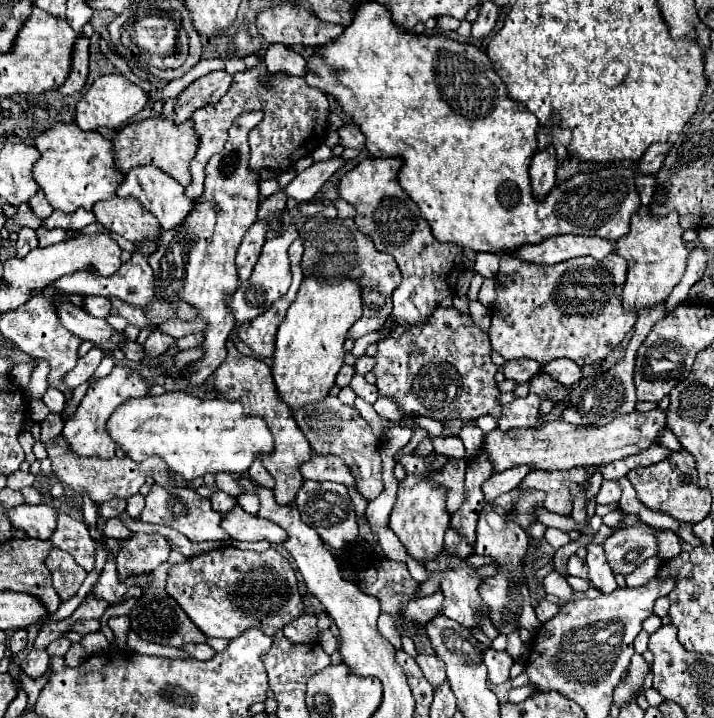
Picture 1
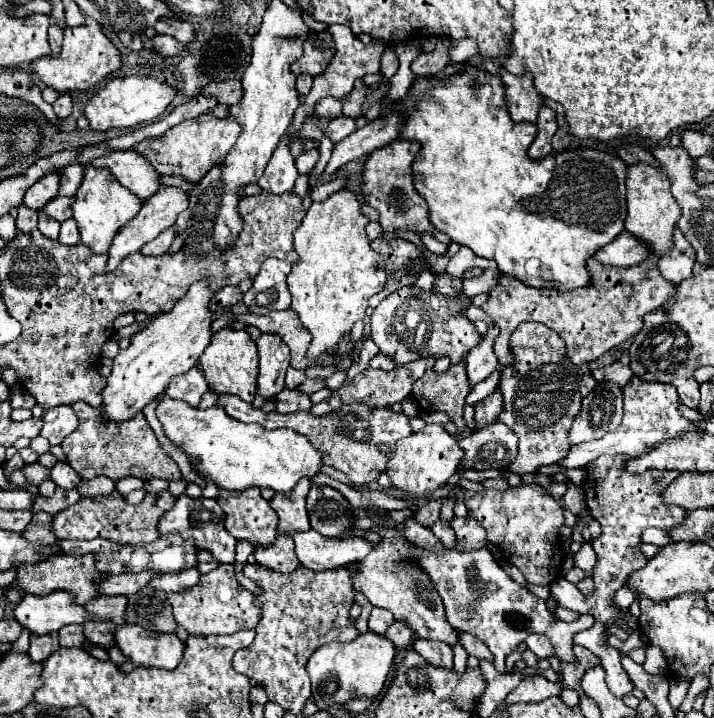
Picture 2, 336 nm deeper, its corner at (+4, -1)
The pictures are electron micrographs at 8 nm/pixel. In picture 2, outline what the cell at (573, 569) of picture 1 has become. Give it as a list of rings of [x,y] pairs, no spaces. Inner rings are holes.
[[[599,456],[595,462],[587,464],[589,476],[583,484],[585,506],[591,510],[593,518],[601,525],[601,530],[603,530],[598,538],[592,540],[592,546],[597,556],[597,564],[595,564],[593,572],[589,574],[595,582],[593,594],[585,596],[581,590],[577,590],[577,586],[564,578],[554,582],[550,589],[551,593],[557,598],[559,606],[581,612],[581,614],[595,616],[595,626],[591,630],[575,634],[573,642],[589,648],[595,656],[601,658],[601,664],[607,672],[607,686],[617,698],[623,698],[623,696],[631,694],[635,686],[633,686],[629,674],[621,666],[619,650],[607,646],[607,636],[603,636],[605,634],[603,624],[605,622],[613,624],[615,622],[613,618],[627,618],[631,626],[637,626],[637,620],[629,614],[629,610],[619,610],[619,608],[611,606],[611,596],[615,594],[615,590],[625,586],[625,580],[627,580],[629,572],[639,570],[647,564],[647,558],[639,550],[641,532],[649,526],[655,526],[655,528],[661,528],[661,530],[667,532],[685,518],[683,508],[667,506],[661,498],[663,488],[675,476],[679,476],[679,472],[675,472],[675,470],[645,470],[641,474],[629,474],[629,472],[625,472],[625,462],[627,462],[625,456]]]

